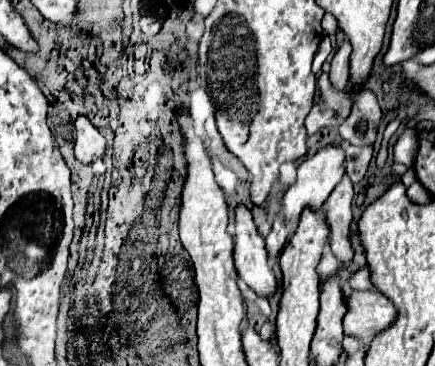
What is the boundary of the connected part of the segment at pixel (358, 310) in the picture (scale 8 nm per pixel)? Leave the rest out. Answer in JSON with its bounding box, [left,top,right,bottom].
[343,291,395,343]

